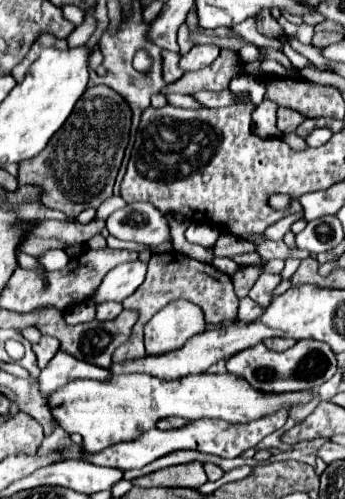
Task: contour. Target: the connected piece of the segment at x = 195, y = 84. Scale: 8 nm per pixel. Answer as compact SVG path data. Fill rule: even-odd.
M221 49L221 55L205 69L185 73L179 81L167 85L163 89L165 93L195 93L201 89L209 91L223 91L229 87L229 81L233 77L243 75L243 59L239 57L239 51L235 49Z

